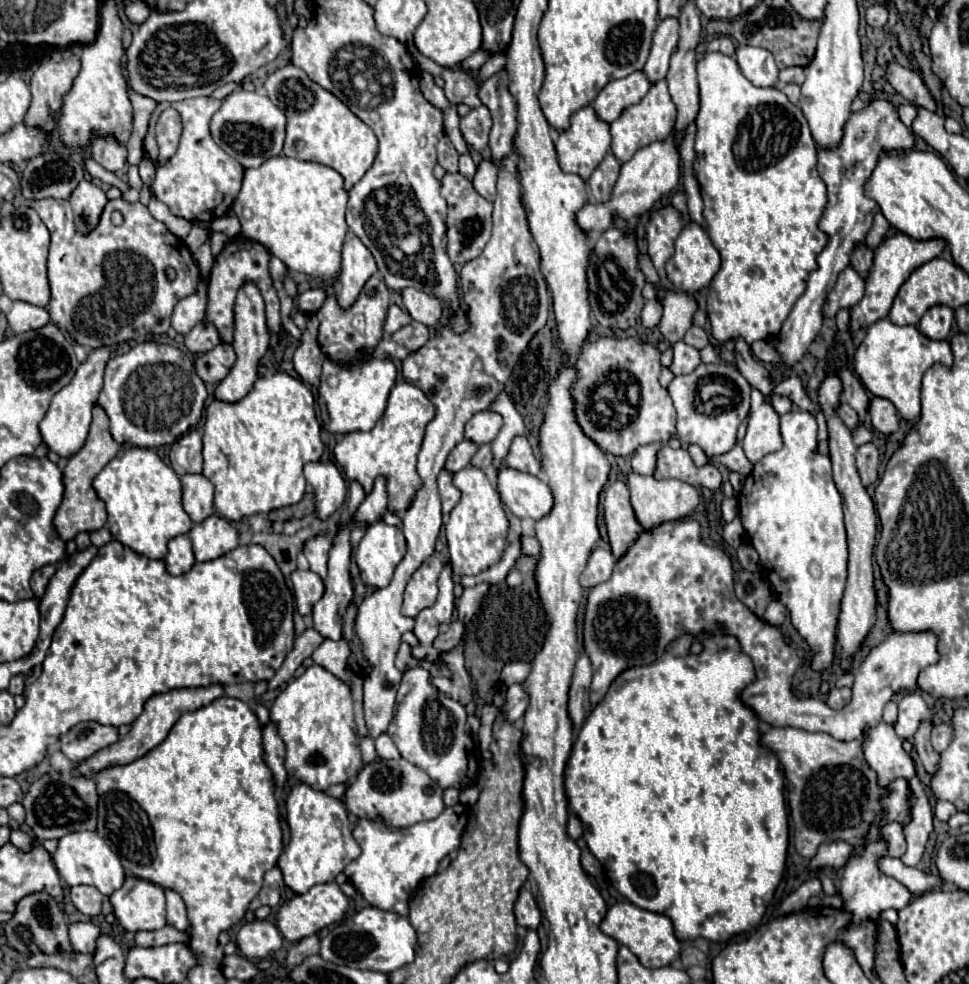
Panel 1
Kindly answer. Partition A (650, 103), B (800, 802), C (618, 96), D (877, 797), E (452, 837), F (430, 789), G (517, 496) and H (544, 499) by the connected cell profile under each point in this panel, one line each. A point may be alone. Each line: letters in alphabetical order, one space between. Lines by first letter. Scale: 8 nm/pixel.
A
B D
C
E
F
G H

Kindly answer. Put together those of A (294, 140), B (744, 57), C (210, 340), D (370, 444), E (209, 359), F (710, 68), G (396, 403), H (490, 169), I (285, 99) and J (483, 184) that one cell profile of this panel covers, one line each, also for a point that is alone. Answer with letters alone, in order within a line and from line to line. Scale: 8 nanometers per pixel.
A I
B
C
D G
E
F
H J

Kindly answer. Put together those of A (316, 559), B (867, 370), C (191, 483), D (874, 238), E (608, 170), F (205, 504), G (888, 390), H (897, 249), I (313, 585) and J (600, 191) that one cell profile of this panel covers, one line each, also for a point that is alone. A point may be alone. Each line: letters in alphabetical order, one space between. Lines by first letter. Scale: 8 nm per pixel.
A
B G
C F
D
E J
H
I

